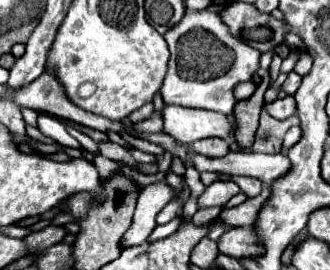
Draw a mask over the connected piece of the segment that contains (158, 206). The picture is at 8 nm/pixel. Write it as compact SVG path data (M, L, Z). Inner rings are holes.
M161 173L153 175L153 183L141 189L137 207L133 213L133 223L125 231L125 237L121 237L121 247L133 247L147 241L147 235L155 229L155 217L157 213L171 201L173 189L161 181Z

